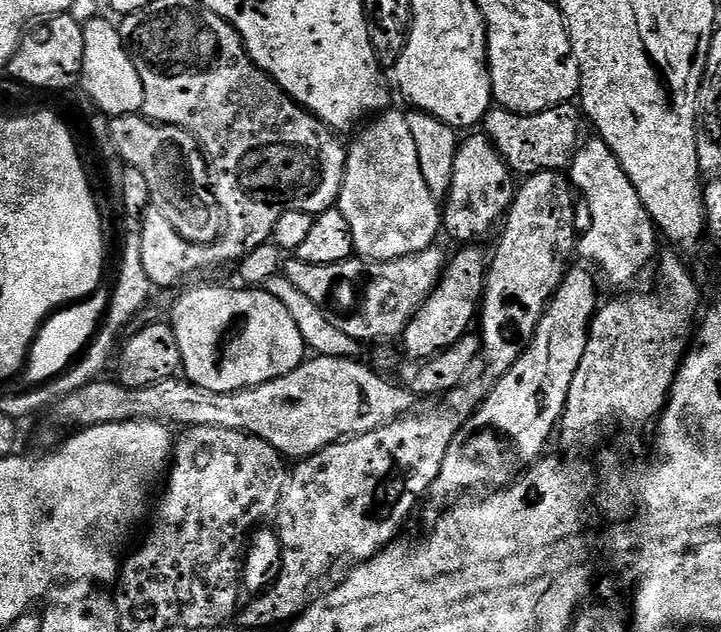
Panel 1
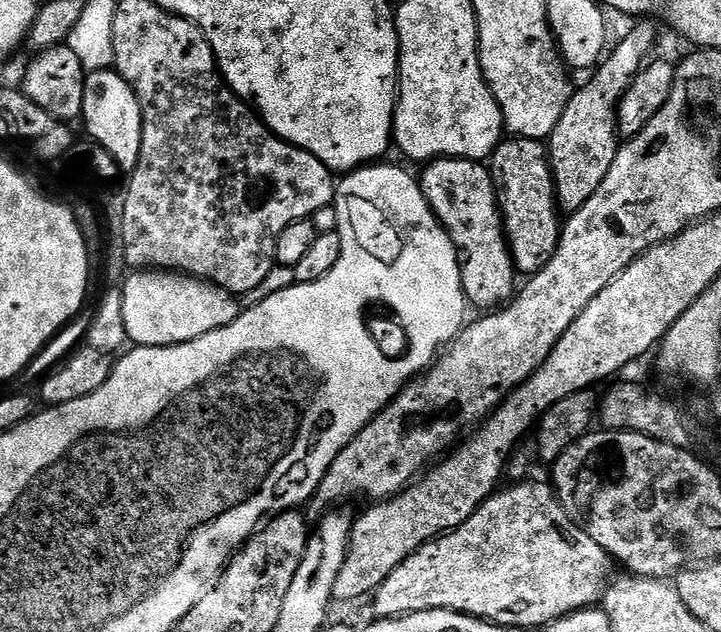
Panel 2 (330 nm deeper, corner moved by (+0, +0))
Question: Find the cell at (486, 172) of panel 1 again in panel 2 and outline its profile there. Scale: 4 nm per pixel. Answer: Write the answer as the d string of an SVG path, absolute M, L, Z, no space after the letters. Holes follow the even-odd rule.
M501 139L490 157L496 200L504 217L504 234L512 251L517 273L537 276L560 245L562 216L556 203L556 183L548 161L548 146L543 140Z

